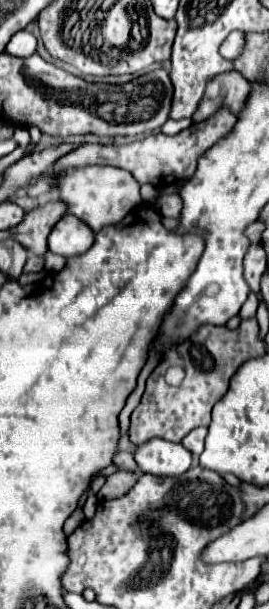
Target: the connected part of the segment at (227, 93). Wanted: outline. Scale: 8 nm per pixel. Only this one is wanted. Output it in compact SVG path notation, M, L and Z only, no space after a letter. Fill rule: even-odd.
M229 71L229 73L221 73L221 77L213 77L213 81L209 81L209 87L205 87L205 97L199 101L199 107L191 117L193 123L205 121L221 107L239 113L247 101L249 91L251 91L249 81L245 81L245 77L241 77L241 73L237 71Z

